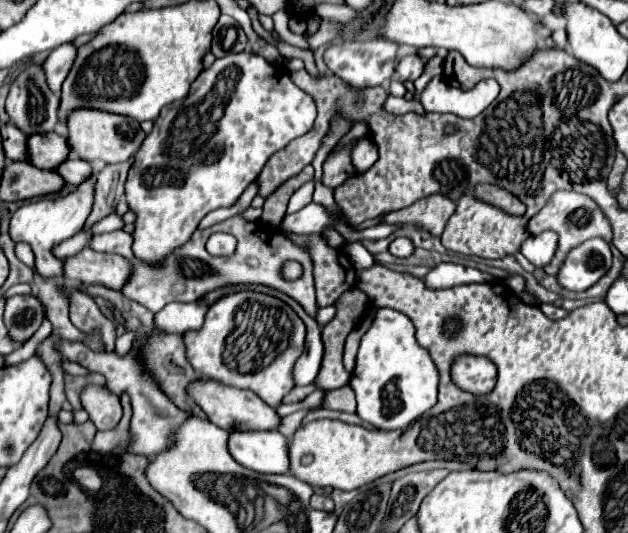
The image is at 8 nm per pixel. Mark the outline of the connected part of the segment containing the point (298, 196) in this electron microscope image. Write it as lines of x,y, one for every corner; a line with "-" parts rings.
314,180
308,182
308,184
304,184
302,188
298,188
298,190
292,194
292,198
290,198
290,202
288,202
288,212
286,212
286,214
294,214
294,212
302,210
302,208
312,200
312,192
314,192

